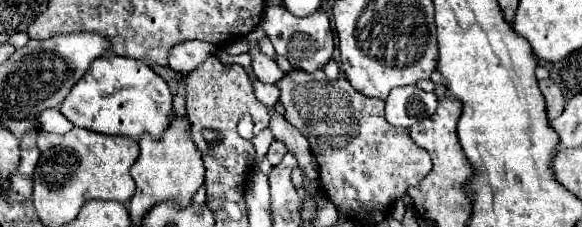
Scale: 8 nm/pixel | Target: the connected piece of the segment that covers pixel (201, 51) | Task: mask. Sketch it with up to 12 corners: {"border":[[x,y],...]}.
{"border":[[199,40],[177,44],[169,54],[175,72],[189,74],[215,46]]}

